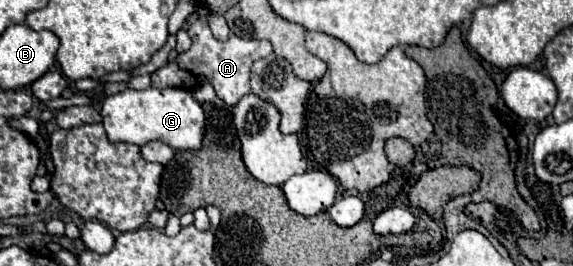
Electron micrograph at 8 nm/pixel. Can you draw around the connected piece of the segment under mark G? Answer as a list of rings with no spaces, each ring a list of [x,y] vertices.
[[[146,88],[124,90],[108,96],[102,104],[102,124],[110,142],[130,142],[144,146],[146,142],[160,140],[176,150],[198,150],[204,136],[204,110],[188,90],[180,88]]]

